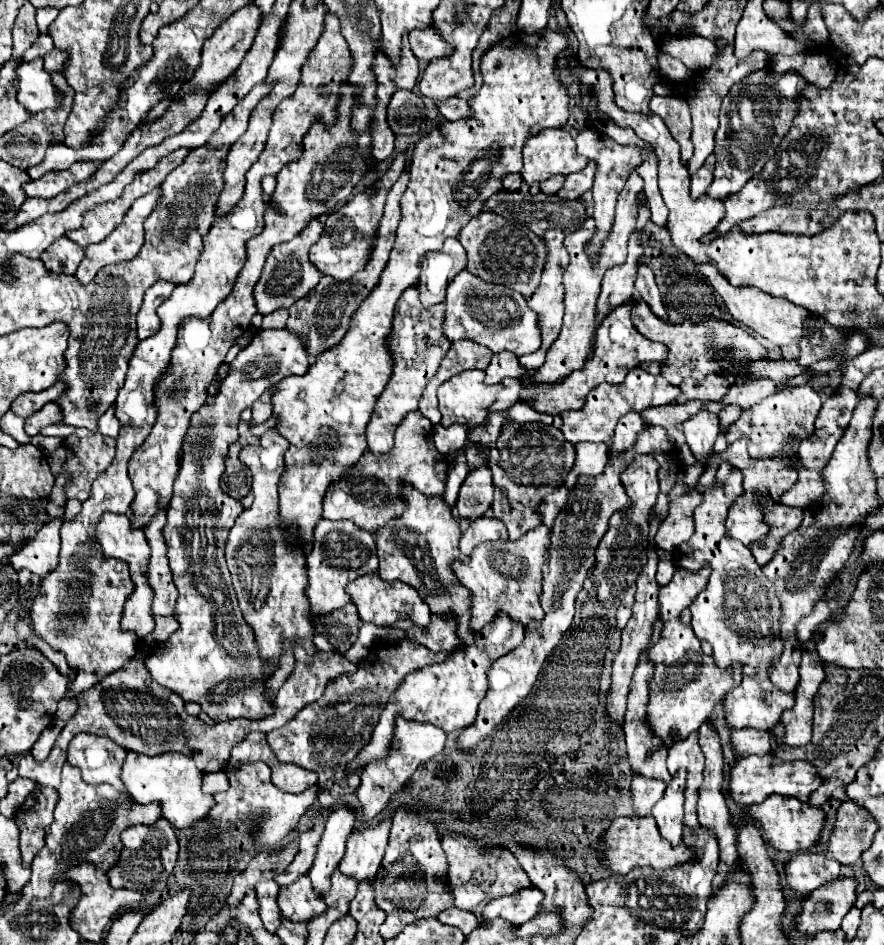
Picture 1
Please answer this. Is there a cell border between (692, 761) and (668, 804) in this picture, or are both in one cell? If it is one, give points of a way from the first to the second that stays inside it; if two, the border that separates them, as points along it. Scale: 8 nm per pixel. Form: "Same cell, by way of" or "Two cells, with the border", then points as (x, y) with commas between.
Two cells, with the border (672, 775), (682, 768), (685, 768), (685, 771), (687, 771), (687, 782), (684, 792), (685, 814), (683, 819), (685, 827)

